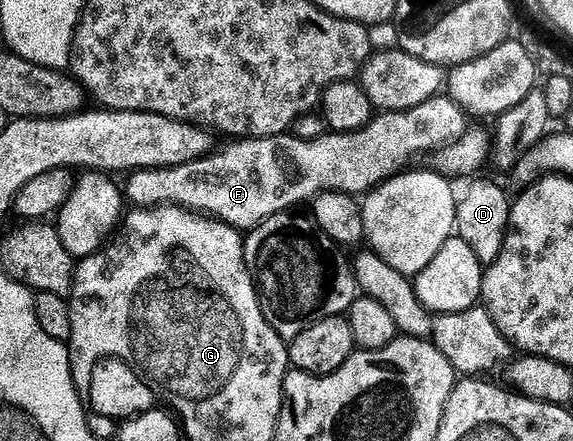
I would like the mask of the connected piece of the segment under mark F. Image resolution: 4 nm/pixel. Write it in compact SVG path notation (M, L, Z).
M441 94L430 98L426 102L422 102L422 106L414 106L410 110L402 110L401 112L380 112L379 114L373 115L372 121L362 130L354 130L353 132L332 132L331 134L319 137L317 140L303 140L291 134L285 134L283 136L262 136L259 138L238 138L233 142L228 142L225 148L217 147L215 150L209 152L207 156L202 156L197 160L191 160L180 166L174 166L173 168L142 168L138 172L133 172L127 177L128 185L123 185L122 192L126 197L127 203L136 208L155 208L157 206L186 208L189 212L195 212L209 218L218 219L223 224L228 224L237 230L251 230L257 228L262 221L269 220L271 216L277 216L279 212L287 212L295 209L295 204L300 204L303 200L308 200L308 202L315 201L316 197L321 196L323 192L344 192L347 196L363 197L365 194L371 192L373 188L380 187L385 180L390 180L393 176L401 175L401 173L411 165L408 164L411 160L416 160L419 156L424 155L424 157L427 157L429 154L437 152L439 148L445 148L447 144L453 144L455 140L462 138L462 134L468 131L469 127L470 120L466 113L464 113L449 96Z

